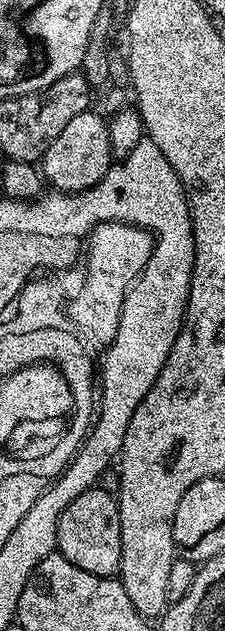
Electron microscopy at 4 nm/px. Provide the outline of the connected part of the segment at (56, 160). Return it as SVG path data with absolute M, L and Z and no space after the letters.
M88 109L77 113L77 117L73 117L73 121L53 137L41 160L41 174L54 190L74 193L97 185L111 166L113 156L107 119L99 116L95 109Z

